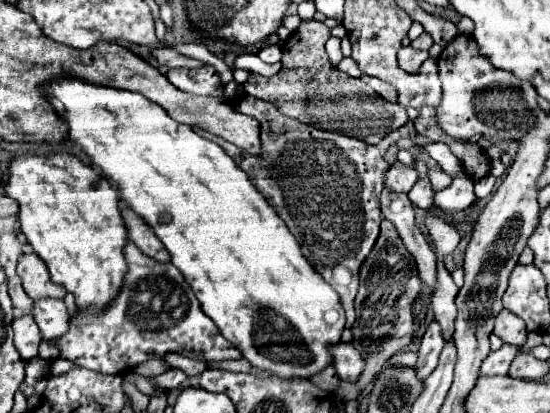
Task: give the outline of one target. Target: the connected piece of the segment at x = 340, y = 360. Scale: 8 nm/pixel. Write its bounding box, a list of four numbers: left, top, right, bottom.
[329,342,365,382]

